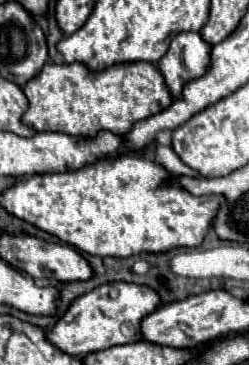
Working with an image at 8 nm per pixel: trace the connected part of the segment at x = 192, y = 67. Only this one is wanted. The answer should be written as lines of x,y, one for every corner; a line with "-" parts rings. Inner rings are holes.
180,32
168,52
160,58
158,66
174,98
180,98
184,82
202,78
210,66
212,46
204,42
200,32

